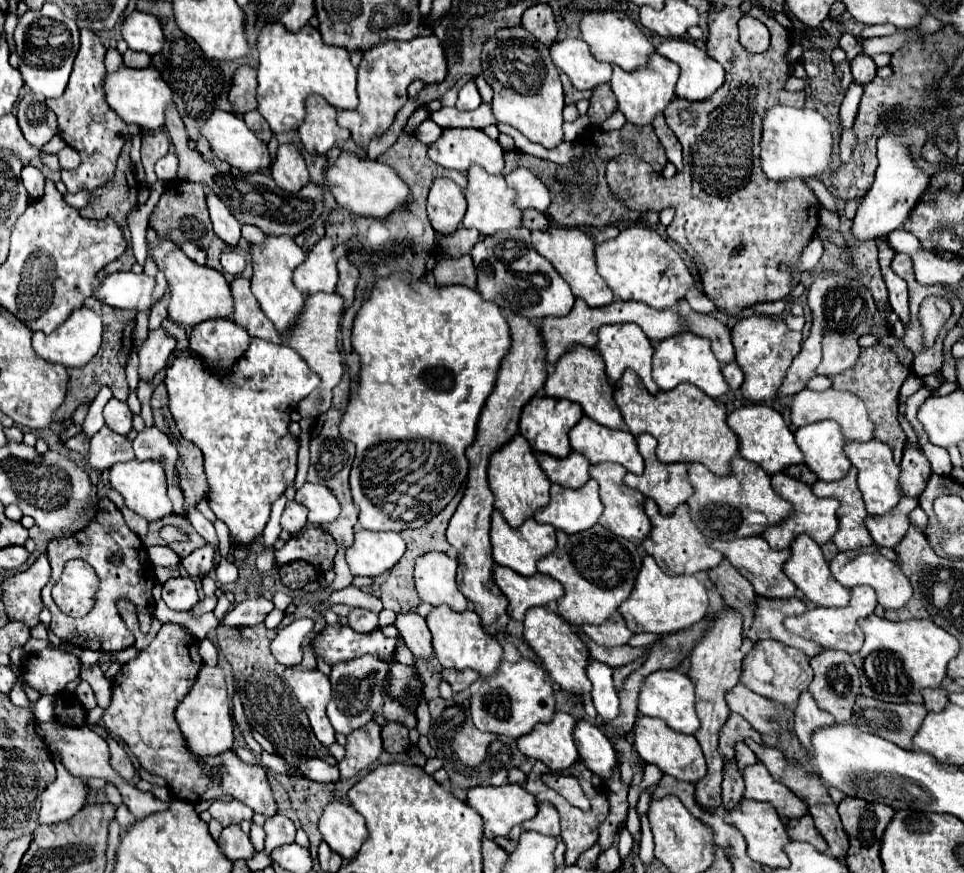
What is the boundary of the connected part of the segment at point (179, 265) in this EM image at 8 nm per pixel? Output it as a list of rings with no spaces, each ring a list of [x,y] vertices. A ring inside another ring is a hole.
[[[161,239],[159,249],[149,249],[149,253],[153,255],[157,267],[165,273],[167,281],[171,283],[171,303],[167,311],[169,311],[169,317],[177,325],[195,327],[209,319],[229,319],[231,317],[231,313],[235,311],[233,309],[235,301],[231,297],[229,283],[219,271],[209,269],[205,265],[195,265],[195,261],[189,261],[189,257],[169,239]]]

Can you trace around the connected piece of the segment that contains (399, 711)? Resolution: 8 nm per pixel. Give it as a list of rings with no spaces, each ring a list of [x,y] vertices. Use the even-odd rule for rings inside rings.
[[[385,695],[385,705],[383,705],[383,709],[379,709],[379,711],[375,713],[375,721],[377,721],[379,725],[383,725],[383,723],[387,723],[387,721],[399,721],[399,723],[407,725],[409,729],[413,729],[413,727],[417,725],[415,715],[407,713],[395,699],[391,699],[391,697],[387,697],[387,695]]]

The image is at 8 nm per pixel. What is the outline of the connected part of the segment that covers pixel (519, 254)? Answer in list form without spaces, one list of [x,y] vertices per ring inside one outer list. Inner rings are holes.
[[[517,227],[511,231],[499,231],[481,239],[471,251],[477,269],[477,291],[483,299],[497,303],[501,309],[511,309],[529,319],[563,317],[571,311],[575,297],[567,281],[555,271],[555,267],[541,257],[531,245],[531,231]]]

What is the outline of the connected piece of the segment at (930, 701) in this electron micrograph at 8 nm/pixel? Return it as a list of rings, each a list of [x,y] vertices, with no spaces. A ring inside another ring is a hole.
[[[923,689],[923,699],[925,699],[925,707],[927,711],[941,711],[943,707],[947,707],[947,691],[945,689]]]

